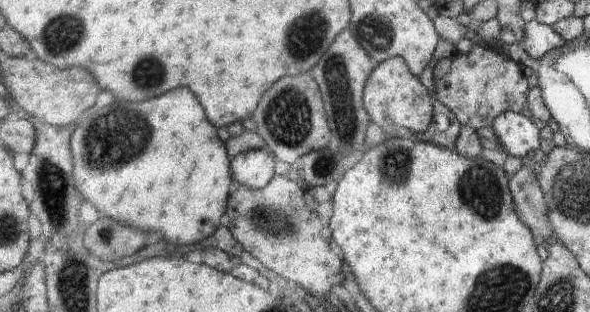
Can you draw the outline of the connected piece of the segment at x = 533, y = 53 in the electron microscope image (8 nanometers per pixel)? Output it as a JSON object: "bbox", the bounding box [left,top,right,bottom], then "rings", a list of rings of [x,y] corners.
{"bbox":[518,19,564,59],"rings":[[[533,19],[524,22],[523,41],[518,44],[531,59],[541,59],[546,53],[563,45],[564,41],[550,28]]]}

